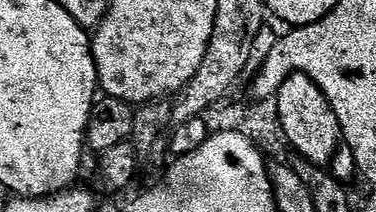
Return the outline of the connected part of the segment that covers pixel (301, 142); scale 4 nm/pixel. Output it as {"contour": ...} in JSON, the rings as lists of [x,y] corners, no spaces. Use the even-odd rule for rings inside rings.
{"contour":[[[292,72],[286,81],[278,87],[278,104],[280,124],[289,147],[301,159],[310,164],[328,166],[330,175],[343,182],[355,175],[356,165],[350,154],[350,147],[345,144],[340,130],[340,122],[328,102],[328,98],[303,72]]]}

